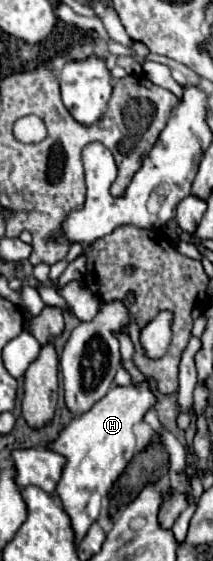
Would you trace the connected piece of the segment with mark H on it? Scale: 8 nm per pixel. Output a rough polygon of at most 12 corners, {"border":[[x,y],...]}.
{"border":[[147,384],[113,386],[47,450],[75,544],[135,456]]}

